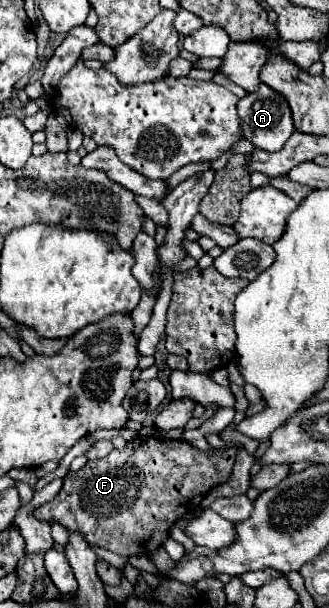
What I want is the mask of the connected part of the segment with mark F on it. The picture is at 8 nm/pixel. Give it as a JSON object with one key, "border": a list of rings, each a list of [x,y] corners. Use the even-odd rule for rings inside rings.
{"border":[[[136,437],[122,451],[112,449],[106,457],[88,461],[80,471],[68,473],[64,477],[64,485],[56,495],[56,499],[34,509],[34,517],[48,525],[58,523],[68,531],[76,531],[90,545],[100,545],[122,557],[150,555],[154,549],[158,549],[164,543],[164,539],[170,535],[172,525],[182,515],[200,507],[202,499],[212,487],[226,483],[230,479],[236,453],[238,453],[236,447],[226,447],[226,449],[212,447],[210,451],[200,451],[186,441]]]}

